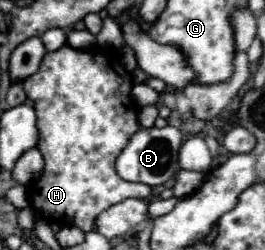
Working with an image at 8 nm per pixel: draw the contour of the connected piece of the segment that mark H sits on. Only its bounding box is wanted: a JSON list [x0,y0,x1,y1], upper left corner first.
[22,46,152,232]

